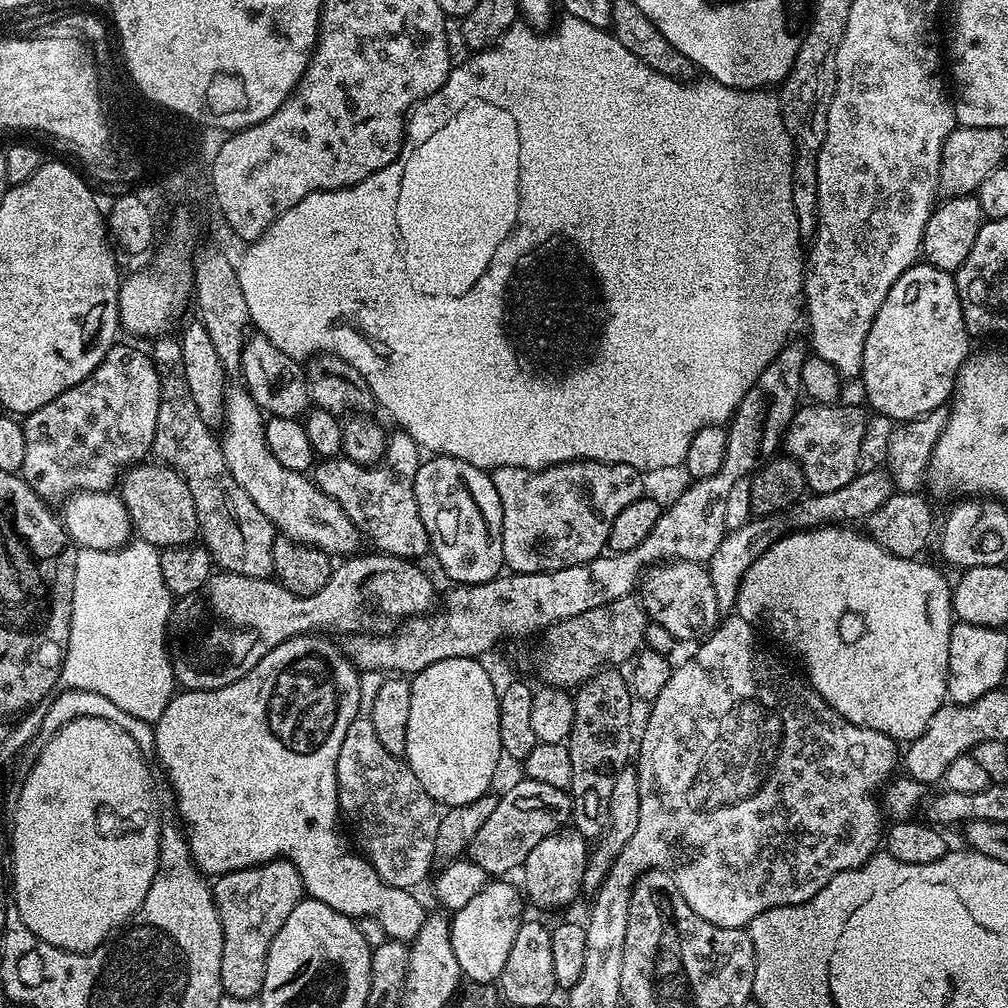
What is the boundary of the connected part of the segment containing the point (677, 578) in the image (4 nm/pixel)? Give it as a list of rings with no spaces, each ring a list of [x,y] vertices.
[[[673,560],[653,567],[643,577],[638,596],[649,621],[658,626],[666,626],[666,630],[670,630],[670,634],[674,634],[678,642],[696,639],[699,641],[707,637],[722,616],[708,569],[695,560]]]

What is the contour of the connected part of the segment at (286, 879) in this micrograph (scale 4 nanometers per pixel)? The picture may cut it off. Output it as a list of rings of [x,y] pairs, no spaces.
[[[278,859],[217,876],[210,887],[222,922],[221,989],[239,1000],[257,999],[266,978],[270,942],[274,942],[274,934],[282,930],[282,922],[290,918],[294,906],[305,899],[302,878],[290,861]]]

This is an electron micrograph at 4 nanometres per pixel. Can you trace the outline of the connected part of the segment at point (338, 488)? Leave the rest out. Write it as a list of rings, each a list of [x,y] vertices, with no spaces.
[[[403,430],[388,436],[384,459],[371,466],[356,464],[347,458],[324,458],[315,465],[314,483],[354,522],[375,551],[389,556],[420,558],[428,556],[430,545],[426,526],[418,514],[414,478],[422,463],[422,449]]]

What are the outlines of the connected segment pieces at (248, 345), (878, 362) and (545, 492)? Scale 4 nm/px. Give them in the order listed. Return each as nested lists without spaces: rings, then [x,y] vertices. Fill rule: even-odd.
[[[252,334],[245,339],[239,373],[244,376],[243,387],[247,388],[261,412],[269,417],[281,416],[294,420],[309,411],[308,378],[301,361],[282,354],[282,350],[278,350],[270,338]]]
[[[927,262],[913,264],[901,274],[898,282],[894,282],[894,286],[890,286],[890,294],[886,294],[886,302],[882,302],[867,335],[859,375],[859,379],[864,380],[867,407],[894,422],[916,420],[919,416],[927,416],[935,408],[945,407],[956,390],[960,367],[970,355],[968,343],[968,327],[956,293],[955,279]]]
[[[571,460],[539,470],[503,464],[500,468],[491,469],[490,475],[502,506],[504,563],[516,574],[553,572],[566,566],[588,564],[598,558],[608,548],[608,535],[610,526],[614,526],[614,518],[618,518],[630,502],[645,495],[645,477],[634,466],[603,464],[597,460]]]

